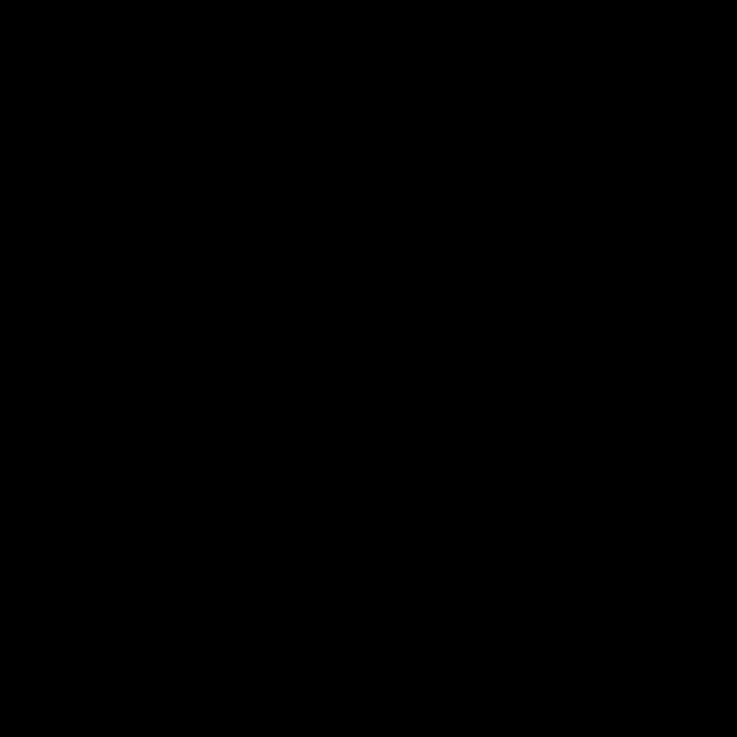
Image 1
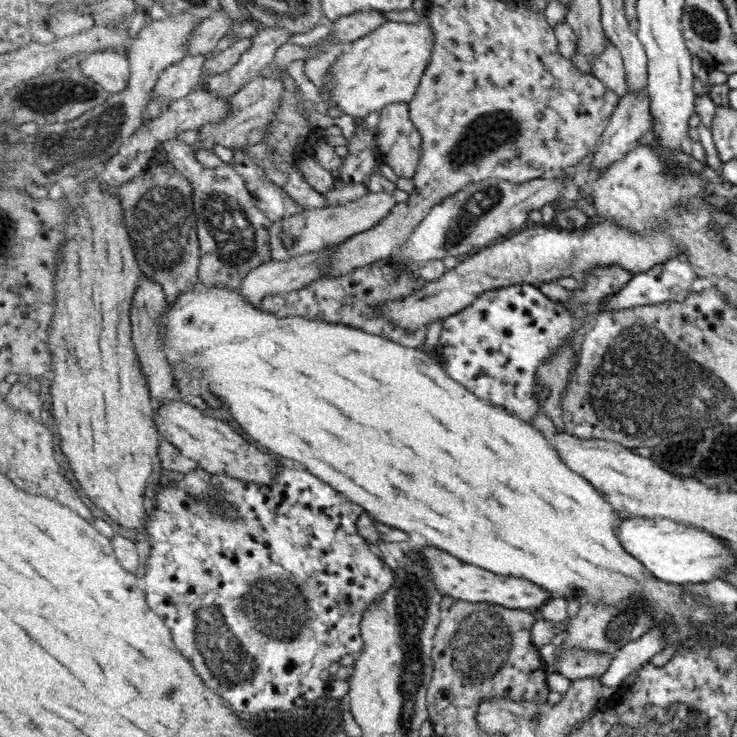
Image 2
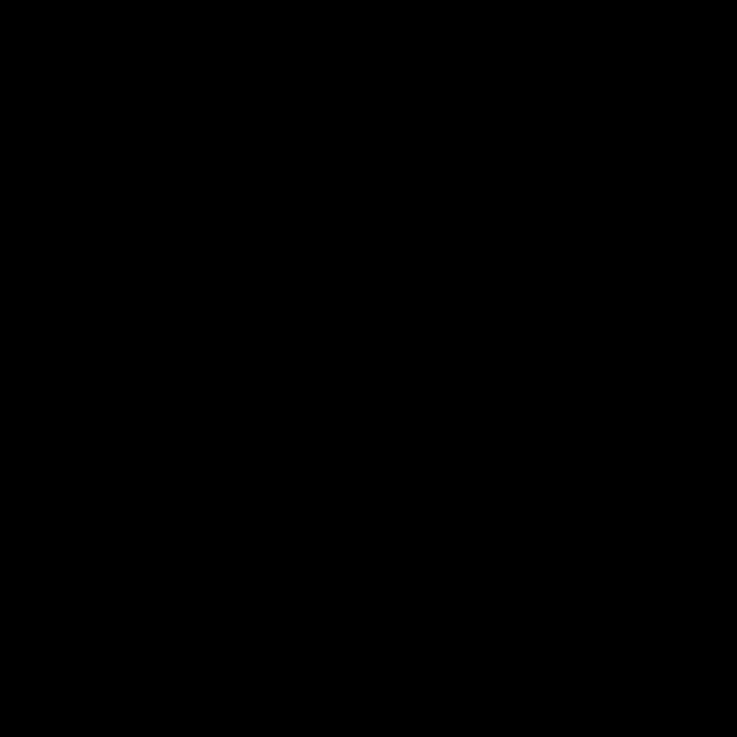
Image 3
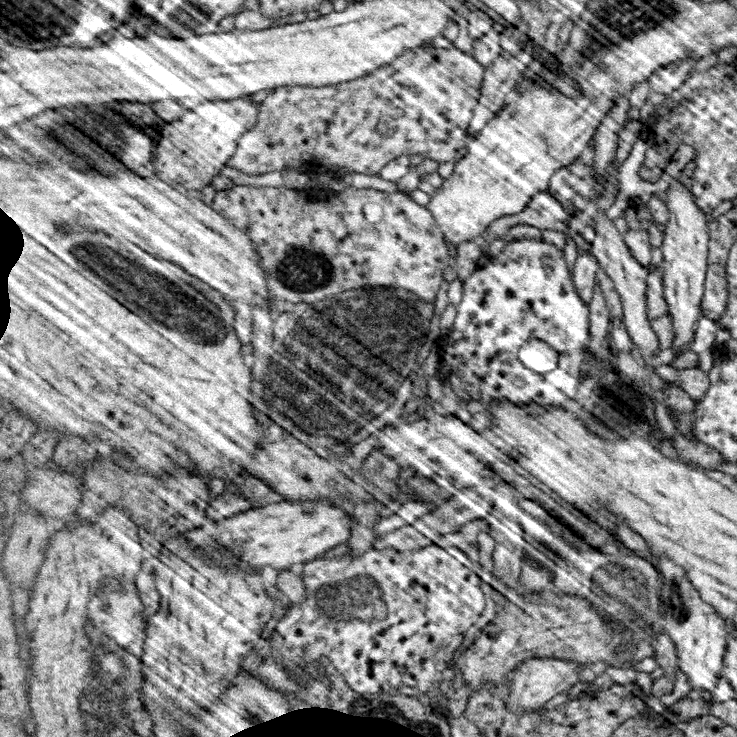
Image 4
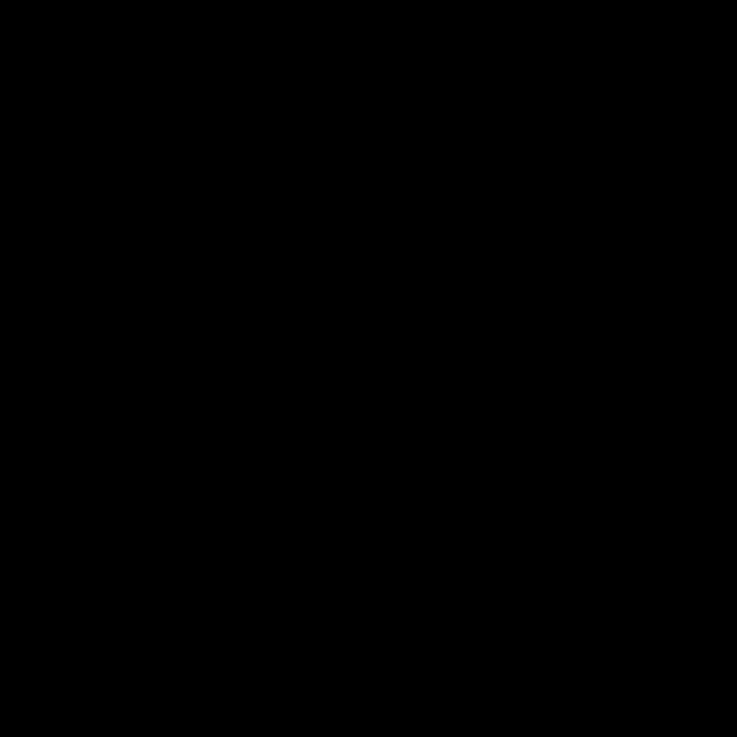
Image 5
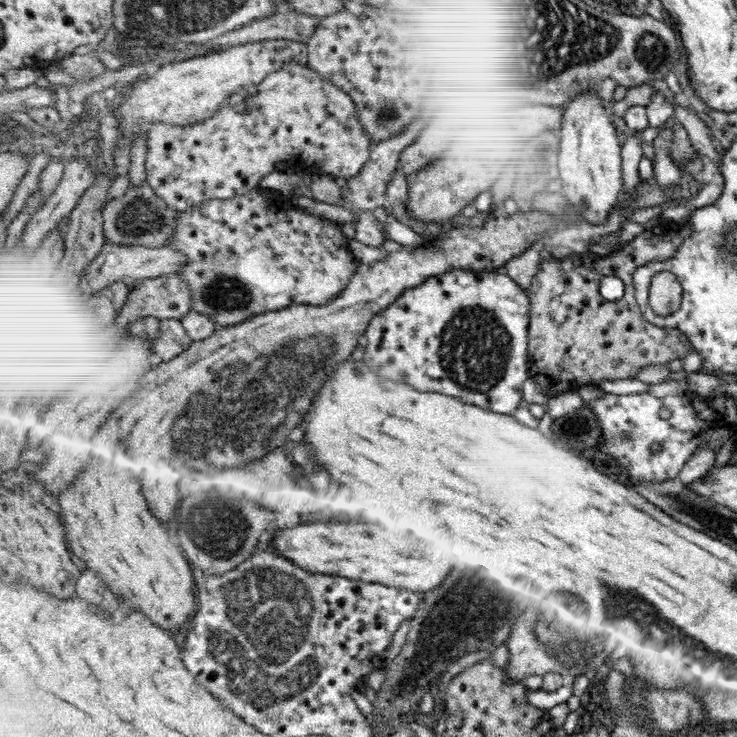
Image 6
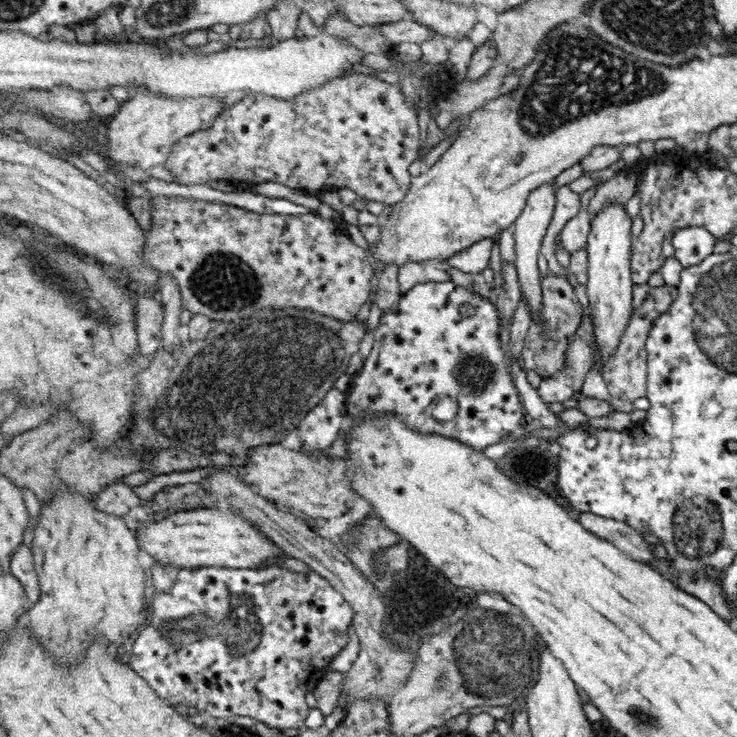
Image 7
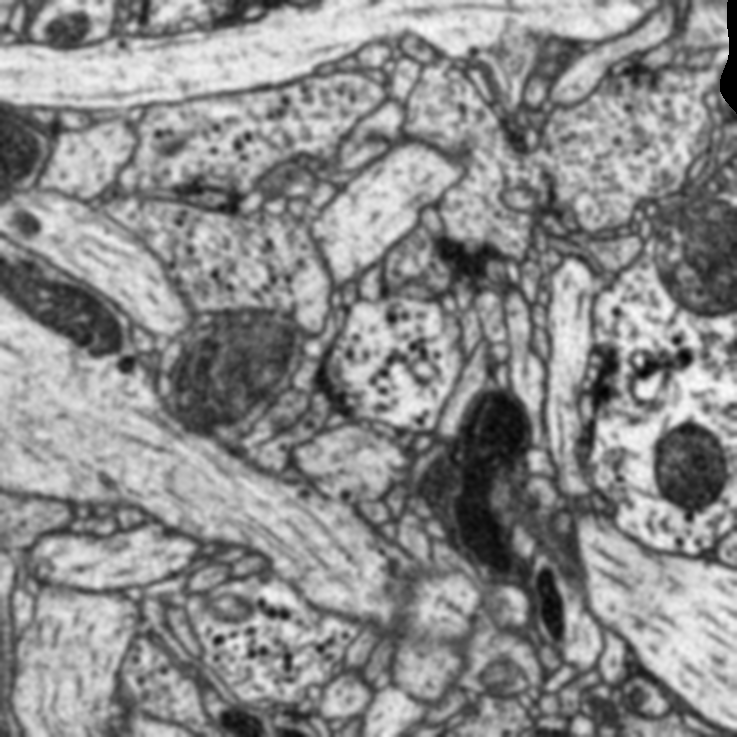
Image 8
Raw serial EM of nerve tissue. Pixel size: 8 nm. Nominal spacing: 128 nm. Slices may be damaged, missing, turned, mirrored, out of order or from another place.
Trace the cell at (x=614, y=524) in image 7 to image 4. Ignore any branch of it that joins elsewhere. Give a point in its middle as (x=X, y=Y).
(x=699, y=453)

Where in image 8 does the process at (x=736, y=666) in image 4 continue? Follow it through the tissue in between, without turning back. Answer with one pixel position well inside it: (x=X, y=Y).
(x=612, y=664)

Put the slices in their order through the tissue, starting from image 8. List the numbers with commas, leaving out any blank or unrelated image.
8, 4, 7, 6, 2

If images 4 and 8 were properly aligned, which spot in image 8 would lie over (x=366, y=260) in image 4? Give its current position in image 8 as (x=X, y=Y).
(x=253, y=273)

